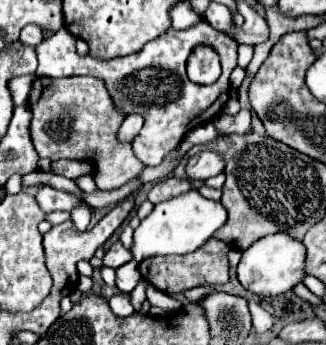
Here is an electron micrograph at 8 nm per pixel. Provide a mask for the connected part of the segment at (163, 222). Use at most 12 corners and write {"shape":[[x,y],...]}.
{"shape":[[189,190],[159,202],[133,234],[133,258],[189,254],[227,222]]}

